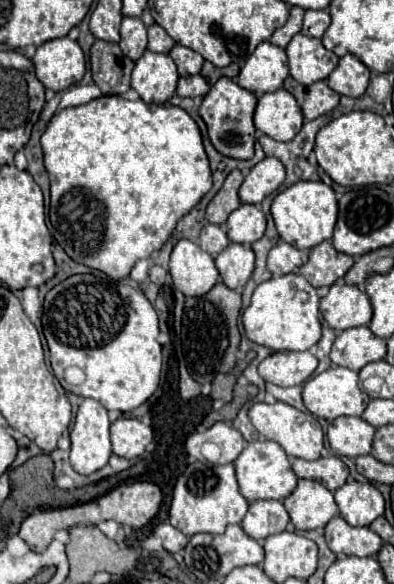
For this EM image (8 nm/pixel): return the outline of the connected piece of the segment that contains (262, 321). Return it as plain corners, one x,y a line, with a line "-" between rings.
298,273
272,277
252,293
252,303
242,315
246,337
272,351
308,351
322,337
316,289

